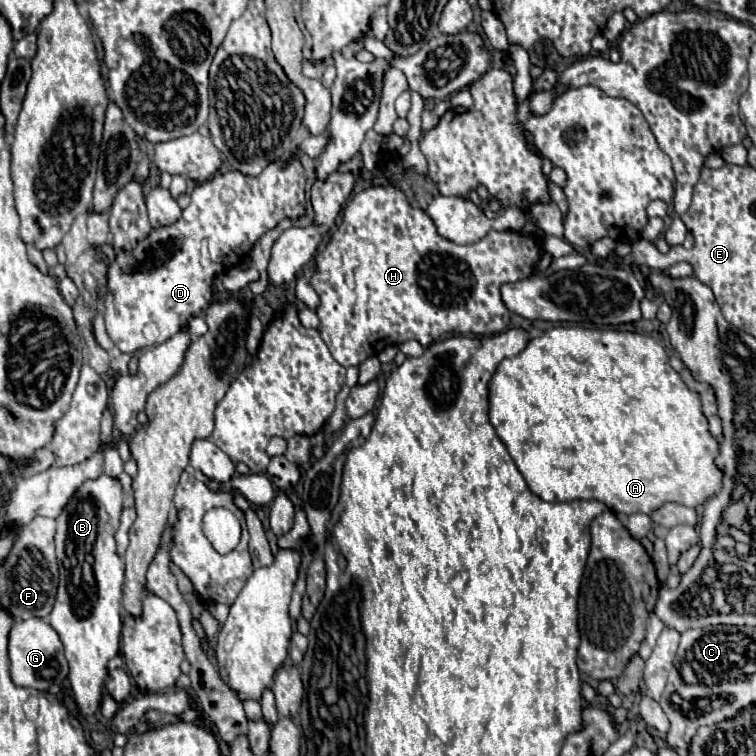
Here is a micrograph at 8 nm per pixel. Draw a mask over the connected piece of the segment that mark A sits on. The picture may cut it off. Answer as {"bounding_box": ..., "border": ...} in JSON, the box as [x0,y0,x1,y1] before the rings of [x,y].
{"bounding_box":[488,324,722,515],"border":[[[578,324],[556,325],[544,331],[540,337],[528,341],[526,349],[518,355],[504,359],[488,381],[490,391],[490,423],[496,429],[496,435],[506,445],[510,457],[514,459],[518,471],[524,475],[532,493],[536,493],[544,501],[576,501],[576,499],[596,499],[602,501],[608,509],[616,513],[646,513],[650,515],[666,501],[674,501],[686,507],[698,507],[708,497],[720,491],[722,473],[714,465],[714,457],[718,455],[718,441],[708,431],[708,421],[700,407],[698,393],[690,391],[680,375],[668,365],[668,355],[664,347],[660,347],[652,337],[616,330],[612,327],[600,329],[584,329]]]}

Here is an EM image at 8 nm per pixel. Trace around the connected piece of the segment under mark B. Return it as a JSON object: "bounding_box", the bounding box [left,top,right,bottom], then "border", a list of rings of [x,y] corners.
{"bounding_box":[48,473,124,715],"border":[[[102,473],[94,481],[84,481],[68,501],[56,523],[56,561],[60,571],[58,593],[48,623],[58,633],[70,663],[70,683],[82,715],[92,715],[100,707],[108,661],[118,655],[122,631],[122,585],[124,559],[116,553],[116,531],[124,509],[122,485],[116,477]]]}

